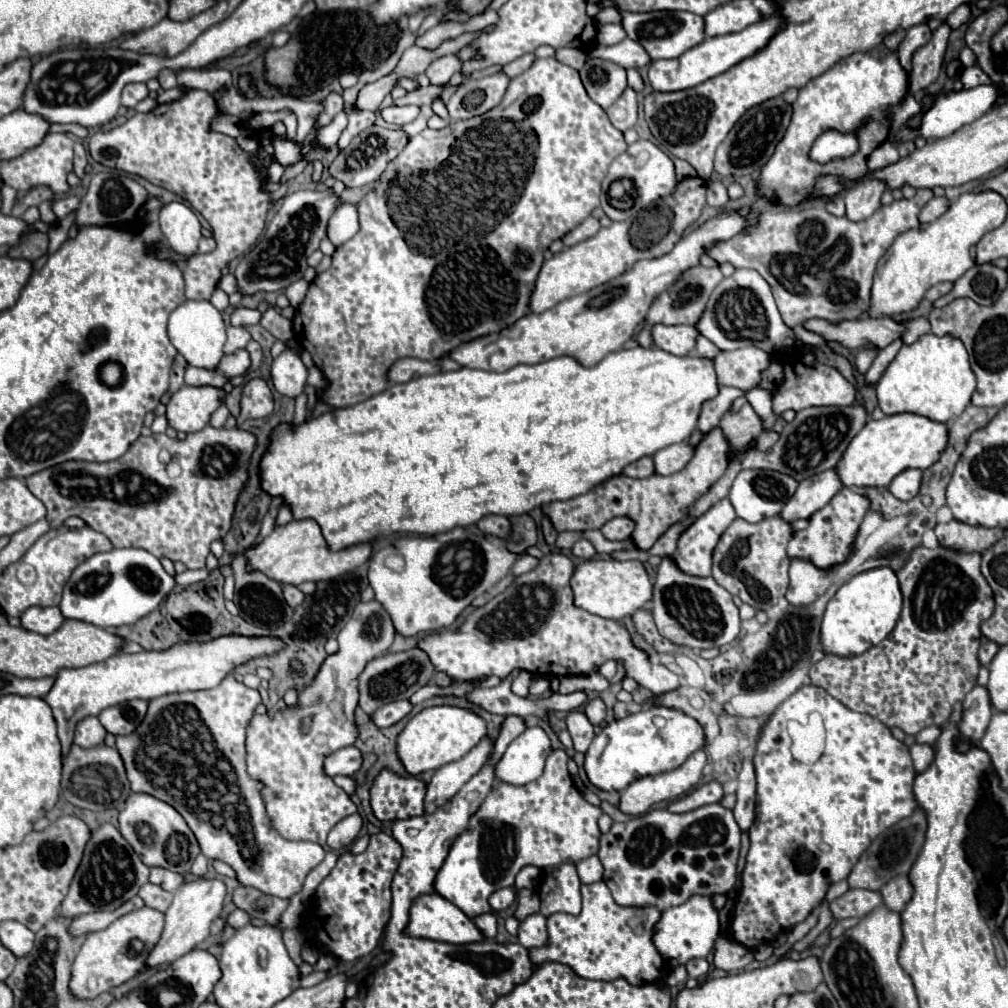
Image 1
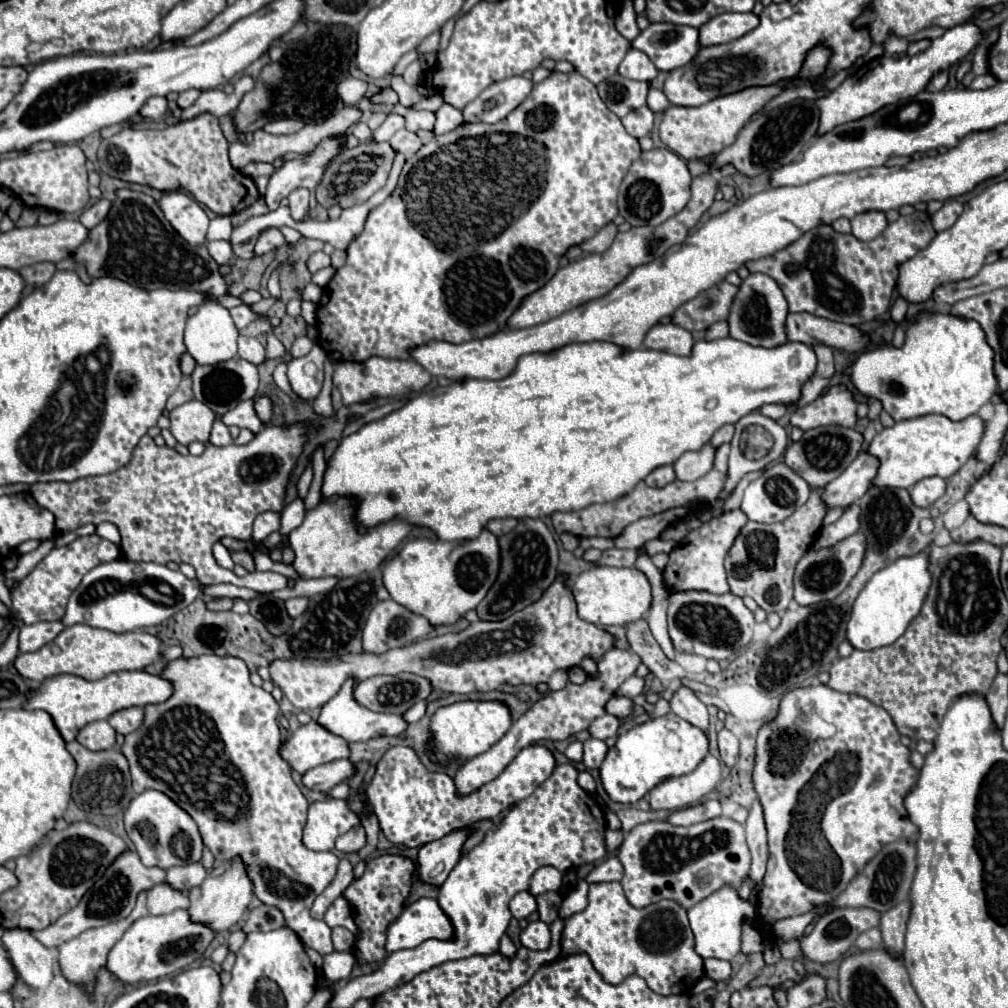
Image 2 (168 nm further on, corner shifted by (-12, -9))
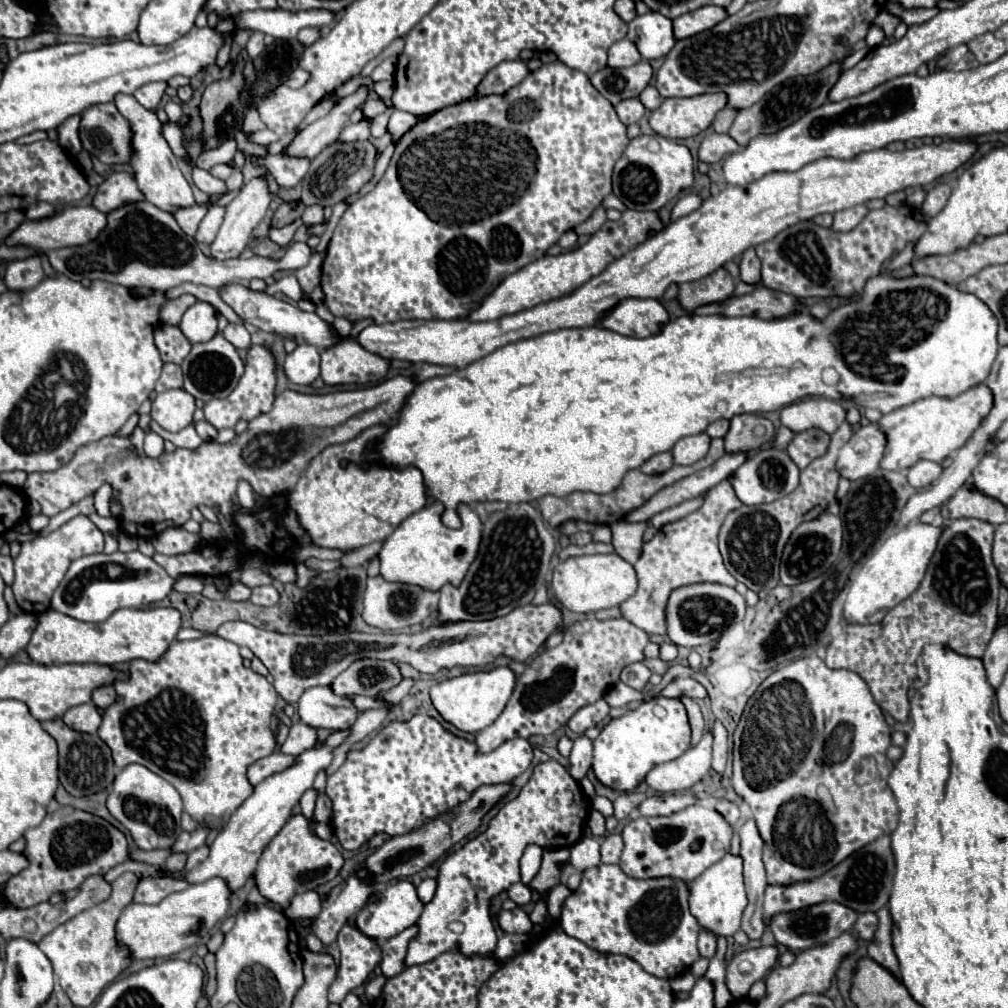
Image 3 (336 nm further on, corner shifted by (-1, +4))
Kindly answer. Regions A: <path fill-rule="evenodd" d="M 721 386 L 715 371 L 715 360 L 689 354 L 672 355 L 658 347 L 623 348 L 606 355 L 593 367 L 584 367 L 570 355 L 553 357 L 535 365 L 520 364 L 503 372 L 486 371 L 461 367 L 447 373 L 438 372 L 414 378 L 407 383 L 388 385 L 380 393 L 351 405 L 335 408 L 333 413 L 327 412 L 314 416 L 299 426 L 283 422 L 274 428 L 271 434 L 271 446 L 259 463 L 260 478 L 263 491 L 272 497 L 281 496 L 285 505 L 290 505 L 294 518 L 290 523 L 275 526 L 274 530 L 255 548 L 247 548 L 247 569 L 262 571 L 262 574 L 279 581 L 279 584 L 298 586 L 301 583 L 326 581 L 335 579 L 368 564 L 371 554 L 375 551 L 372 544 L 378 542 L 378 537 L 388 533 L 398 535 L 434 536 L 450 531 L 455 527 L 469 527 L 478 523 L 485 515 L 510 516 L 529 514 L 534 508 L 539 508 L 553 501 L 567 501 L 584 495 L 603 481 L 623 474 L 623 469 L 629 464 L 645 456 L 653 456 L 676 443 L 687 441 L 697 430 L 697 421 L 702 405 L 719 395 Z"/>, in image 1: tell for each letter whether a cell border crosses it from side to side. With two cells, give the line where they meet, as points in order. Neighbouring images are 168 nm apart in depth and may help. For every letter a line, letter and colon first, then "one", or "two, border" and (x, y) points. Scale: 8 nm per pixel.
A: two, border (293, 518), (313, 518), (323, 534), (326, 545), (332, 550), (369, 539), (374, 542)

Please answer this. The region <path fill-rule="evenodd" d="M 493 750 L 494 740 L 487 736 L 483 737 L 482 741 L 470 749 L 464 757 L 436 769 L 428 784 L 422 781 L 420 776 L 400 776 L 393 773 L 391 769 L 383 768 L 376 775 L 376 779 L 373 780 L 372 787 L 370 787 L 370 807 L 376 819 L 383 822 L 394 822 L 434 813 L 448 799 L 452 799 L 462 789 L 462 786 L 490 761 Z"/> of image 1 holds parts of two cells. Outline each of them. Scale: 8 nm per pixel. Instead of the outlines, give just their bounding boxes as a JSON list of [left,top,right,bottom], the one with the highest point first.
[[425,736,494,814],[370,768,427,821]]

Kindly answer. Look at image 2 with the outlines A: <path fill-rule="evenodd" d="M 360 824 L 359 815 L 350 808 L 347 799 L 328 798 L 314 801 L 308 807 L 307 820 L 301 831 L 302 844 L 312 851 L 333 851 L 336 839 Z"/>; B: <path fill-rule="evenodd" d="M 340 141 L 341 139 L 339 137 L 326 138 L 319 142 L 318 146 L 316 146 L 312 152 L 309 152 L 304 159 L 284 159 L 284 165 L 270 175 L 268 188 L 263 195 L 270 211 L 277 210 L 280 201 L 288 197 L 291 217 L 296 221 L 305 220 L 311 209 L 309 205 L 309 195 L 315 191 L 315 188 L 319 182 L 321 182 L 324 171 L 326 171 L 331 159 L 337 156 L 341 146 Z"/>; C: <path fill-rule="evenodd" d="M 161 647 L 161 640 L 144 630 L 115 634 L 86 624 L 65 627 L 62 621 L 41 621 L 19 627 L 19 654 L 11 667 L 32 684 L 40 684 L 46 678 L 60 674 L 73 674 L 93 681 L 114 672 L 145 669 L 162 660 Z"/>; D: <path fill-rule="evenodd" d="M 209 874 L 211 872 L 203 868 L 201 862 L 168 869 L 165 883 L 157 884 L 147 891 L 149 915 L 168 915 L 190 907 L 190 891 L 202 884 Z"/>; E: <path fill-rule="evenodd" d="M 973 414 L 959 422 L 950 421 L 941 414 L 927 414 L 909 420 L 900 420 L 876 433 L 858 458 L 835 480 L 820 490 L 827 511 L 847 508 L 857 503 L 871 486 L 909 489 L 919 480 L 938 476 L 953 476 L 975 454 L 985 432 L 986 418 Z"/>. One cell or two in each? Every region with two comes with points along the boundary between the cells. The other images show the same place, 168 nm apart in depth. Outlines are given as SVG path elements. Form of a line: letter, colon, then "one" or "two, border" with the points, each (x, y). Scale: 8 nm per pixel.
A: one
B: two, border (310, 192), (304, 187), (297, 187), (286, 196)
C: two, border (65, 627), (48, 643), (45, 643), (36, 650), (19, 653)
D: two, border (165, 883), (176, 891), (187, 897)
E: two, border (865, 450), (878, 461), (877, 470), (871, 480), (871, 485)

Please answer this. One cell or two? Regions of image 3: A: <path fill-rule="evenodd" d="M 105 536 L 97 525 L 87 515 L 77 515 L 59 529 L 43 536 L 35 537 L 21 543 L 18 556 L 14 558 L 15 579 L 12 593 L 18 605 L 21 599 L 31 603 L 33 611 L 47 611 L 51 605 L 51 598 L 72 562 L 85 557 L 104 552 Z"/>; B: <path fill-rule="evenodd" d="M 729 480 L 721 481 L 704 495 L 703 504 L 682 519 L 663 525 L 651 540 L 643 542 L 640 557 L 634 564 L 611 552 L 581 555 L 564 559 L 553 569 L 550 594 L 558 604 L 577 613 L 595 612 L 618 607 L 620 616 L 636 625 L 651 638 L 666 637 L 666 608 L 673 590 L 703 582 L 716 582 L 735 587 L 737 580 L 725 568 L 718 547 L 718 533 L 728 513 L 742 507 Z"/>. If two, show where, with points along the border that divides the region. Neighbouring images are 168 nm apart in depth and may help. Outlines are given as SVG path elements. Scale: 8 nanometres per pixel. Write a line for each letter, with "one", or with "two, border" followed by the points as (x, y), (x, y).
A: one
B: two, border (634, 564), (633, 568), (637, 580), (636, 588), (633, 594), (623, 600), (618, 606)

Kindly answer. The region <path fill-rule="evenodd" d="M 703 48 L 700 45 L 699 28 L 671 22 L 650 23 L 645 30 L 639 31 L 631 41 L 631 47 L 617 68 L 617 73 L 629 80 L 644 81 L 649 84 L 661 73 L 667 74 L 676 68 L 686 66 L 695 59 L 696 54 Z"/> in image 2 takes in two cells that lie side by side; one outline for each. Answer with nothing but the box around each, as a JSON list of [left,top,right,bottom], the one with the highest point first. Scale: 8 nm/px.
[[631,22,703,74],[617,47,661,84]]

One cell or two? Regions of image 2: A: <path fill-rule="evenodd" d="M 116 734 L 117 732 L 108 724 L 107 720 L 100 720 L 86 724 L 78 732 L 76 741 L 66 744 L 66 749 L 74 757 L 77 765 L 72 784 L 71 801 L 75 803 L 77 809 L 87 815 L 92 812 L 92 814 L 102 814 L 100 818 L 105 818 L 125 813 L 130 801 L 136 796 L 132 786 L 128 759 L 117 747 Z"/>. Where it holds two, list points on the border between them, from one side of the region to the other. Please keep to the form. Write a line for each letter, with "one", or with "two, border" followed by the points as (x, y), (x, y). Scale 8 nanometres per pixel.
A: two, border (76, 741), (92, 750), (116, 747)

